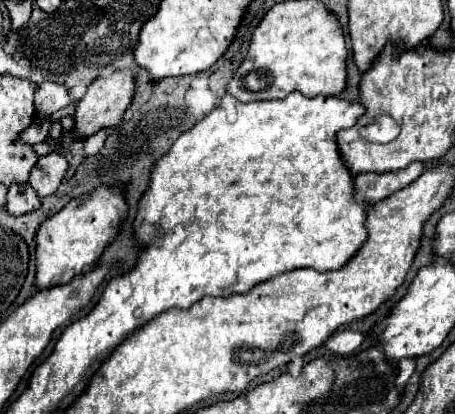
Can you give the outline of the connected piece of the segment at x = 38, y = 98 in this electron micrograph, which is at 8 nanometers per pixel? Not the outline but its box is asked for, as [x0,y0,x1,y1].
[34,81,70,117]

